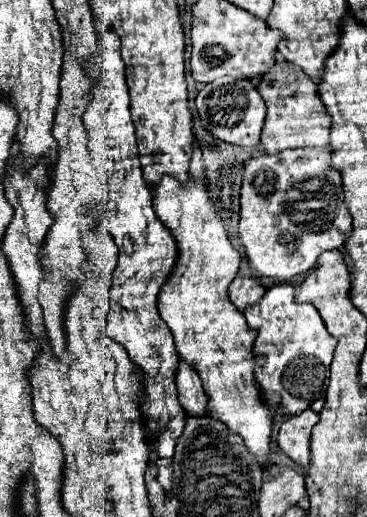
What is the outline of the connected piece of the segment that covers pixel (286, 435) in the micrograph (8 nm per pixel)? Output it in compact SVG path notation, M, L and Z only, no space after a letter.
M305 409L303 413L289 417L279 429L279 447L297 465L307 467L309 463L309 435L315 421L319 421L319 415L313 409Z

